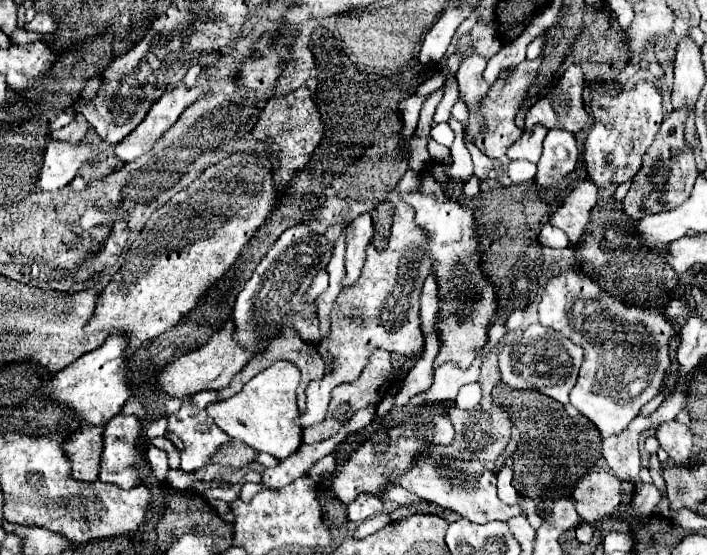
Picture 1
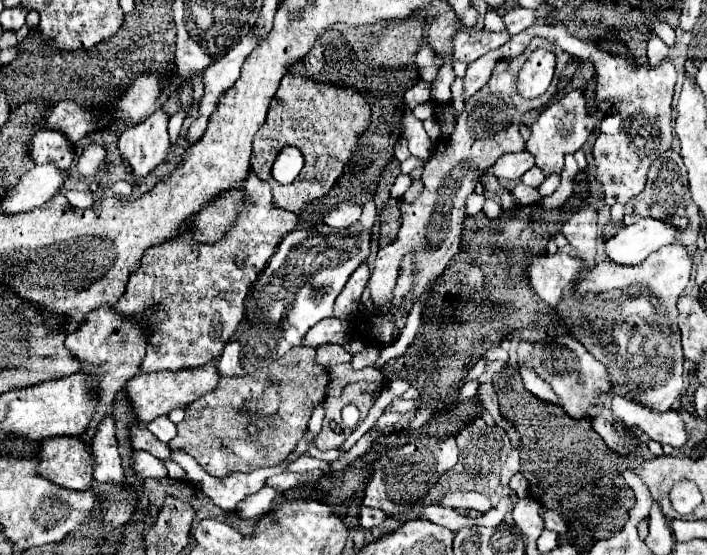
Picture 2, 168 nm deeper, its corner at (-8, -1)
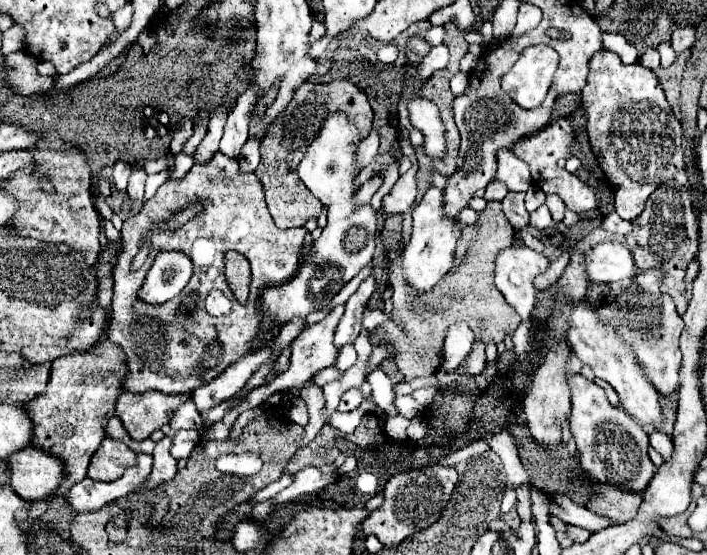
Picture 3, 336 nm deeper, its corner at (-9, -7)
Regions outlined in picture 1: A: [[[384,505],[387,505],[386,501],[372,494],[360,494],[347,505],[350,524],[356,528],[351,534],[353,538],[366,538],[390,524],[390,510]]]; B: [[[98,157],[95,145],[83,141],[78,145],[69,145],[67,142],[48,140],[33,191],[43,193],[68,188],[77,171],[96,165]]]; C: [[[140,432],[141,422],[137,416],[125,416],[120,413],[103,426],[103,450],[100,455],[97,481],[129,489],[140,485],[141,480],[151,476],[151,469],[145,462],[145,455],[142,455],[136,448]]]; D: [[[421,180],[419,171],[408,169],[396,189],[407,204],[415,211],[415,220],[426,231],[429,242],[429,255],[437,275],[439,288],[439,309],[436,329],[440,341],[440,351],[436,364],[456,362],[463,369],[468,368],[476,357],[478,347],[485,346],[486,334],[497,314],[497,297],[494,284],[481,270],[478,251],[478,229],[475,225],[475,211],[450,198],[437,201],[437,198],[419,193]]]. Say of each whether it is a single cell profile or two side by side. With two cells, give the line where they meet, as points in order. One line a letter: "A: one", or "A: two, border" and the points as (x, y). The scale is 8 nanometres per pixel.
A: two, border (387, 509), (370, 517), (354, 524)
B: one
C: one
D: one

